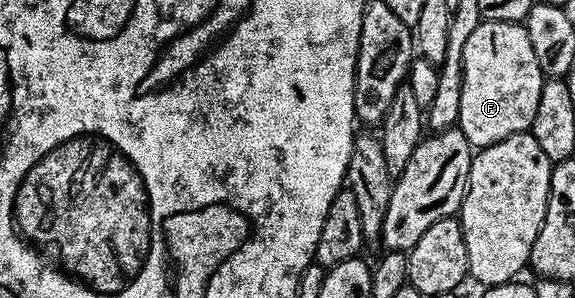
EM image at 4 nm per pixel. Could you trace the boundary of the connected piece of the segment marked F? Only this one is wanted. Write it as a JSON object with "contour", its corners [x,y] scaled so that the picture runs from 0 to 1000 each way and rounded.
{"contour":[[[837,67],[810,141],[797,426],[830,503],[843,500],[847,487],[866,480],[896,446],[920,443],[929,386],[936,386],[936,332],[943,332],[948,268],[946,242],[936,225],[936,185],[929,185],[929,158],[922,158],[922,117],[910,77]]]}

